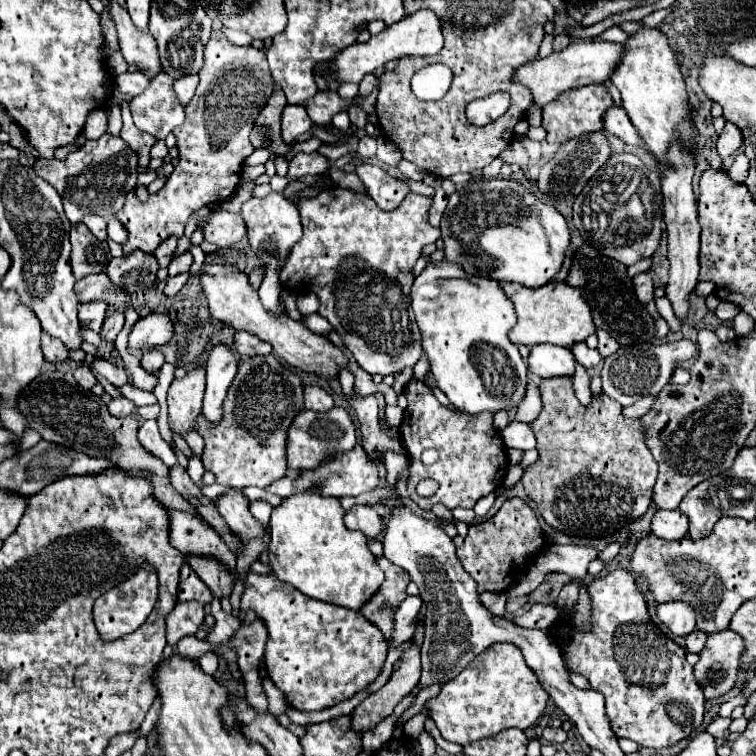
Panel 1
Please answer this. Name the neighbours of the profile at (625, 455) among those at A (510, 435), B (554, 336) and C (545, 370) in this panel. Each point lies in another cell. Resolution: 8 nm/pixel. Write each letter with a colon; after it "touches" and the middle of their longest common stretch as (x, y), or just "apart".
A: touches (534, 436)
B: apart
C: touches (556, 377)

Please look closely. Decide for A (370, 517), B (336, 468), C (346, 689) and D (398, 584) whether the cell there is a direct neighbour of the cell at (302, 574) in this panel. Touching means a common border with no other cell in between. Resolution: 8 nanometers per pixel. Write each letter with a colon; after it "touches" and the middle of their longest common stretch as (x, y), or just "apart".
A: touches (353, 529)
B: touches (311, 487)
C: touches (312, 597)
D: touches (378, 587)

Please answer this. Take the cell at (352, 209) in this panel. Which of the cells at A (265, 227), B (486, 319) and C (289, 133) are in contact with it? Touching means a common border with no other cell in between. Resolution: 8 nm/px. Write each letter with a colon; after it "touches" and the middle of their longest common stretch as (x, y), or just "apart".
A: touches (293, 245)
B: touches (414, 316)
C: apart

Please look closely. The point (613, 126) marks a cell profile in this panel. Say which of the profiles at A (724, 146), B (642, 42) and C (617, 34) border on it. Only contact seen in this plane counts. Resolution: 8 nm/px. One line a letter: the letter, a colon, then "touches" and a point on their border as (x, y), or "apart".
A: apart
B: touches (633, 125)
C: apart

